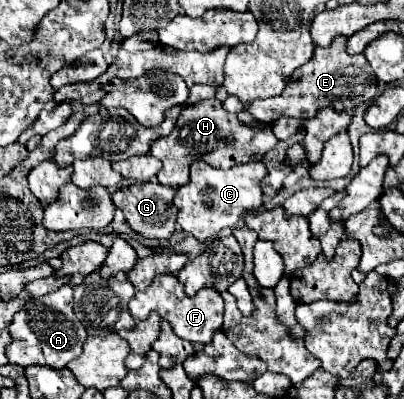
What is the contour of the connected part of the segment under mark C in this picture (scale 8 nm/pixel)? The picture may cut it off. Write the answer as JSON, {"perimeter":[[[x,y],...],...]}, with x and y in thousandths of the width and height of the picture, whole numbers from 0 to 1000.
{"perimeter":[[[480,404],[470,419],[470,459],[436,474],[431,514],[441,519],[441,559],[465,584],[480,589],[495,609],[515,594],[530,594],[554,569],[579,569],[594,544],[614,529],[649,519],[644,454],[663,439],[653,404],[624,404],[579,414],[574,424],[535,424],[505,404]]]}

